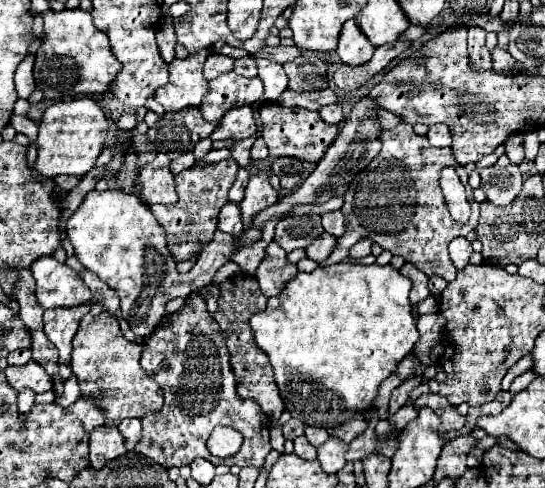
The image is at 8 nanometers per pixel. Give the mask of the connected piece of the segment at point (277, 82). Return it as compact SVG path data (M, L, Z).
M259 57L255 61L259 67L259 77L265 83L263 101L275 101L287 89L287 75L283 71L283 65L275 61L265 61Z

